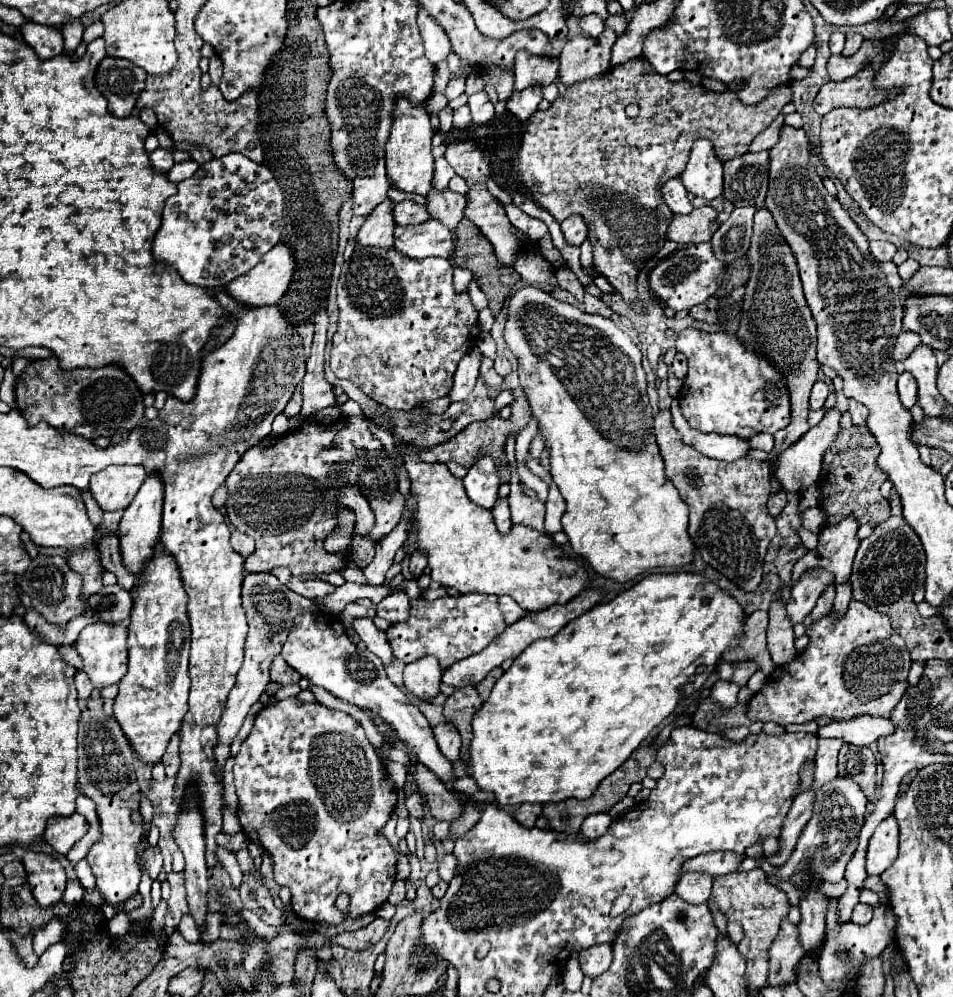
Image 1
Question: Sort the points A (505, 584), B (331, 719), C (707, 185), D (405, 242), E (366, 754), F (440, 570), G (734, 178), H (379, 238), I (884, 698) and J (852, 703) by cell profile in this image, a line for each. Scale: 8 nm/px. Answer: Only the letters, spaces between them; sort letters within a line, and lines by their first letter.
A F
B E
C
D
G
H
I J

